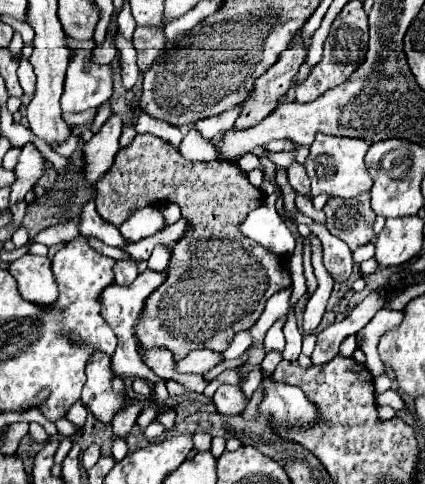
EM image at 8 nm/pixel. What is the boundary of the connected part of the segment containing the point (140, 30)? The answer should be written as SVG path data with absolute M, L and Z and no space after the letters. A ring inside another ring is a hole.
M163 18L163 24L161 25L161 28L136 26L132 40L135 49L144 50L149 48L156 48L163 50L166 44L163 30L165 25L166 22Z

